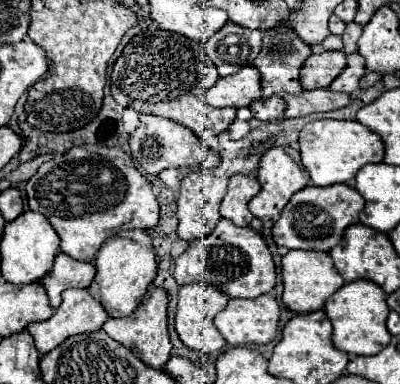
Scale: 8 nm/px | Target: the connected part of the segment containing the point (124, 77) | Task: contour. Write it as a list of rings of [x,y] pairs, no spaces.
[[[150,25],[150,29],[132,37],[122,55],[116,59],[110,89],[112,97],[122,107],[176,119],[190,127],[200,139],[208,139],[228,129],[228,125],[236,119],[236,109],[218,109],[206,103],[204,93],[212,87],[212,83],[216,83],[216,79],[218,71],[206,57],[200,43],[192,43],[192,39],[184,39],[184,35],[160,31],[156,25]]]

